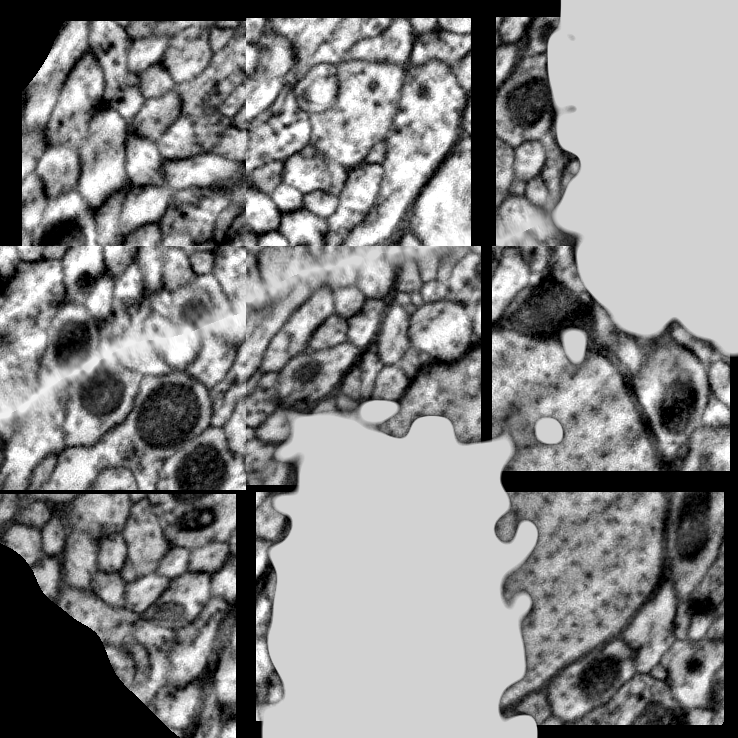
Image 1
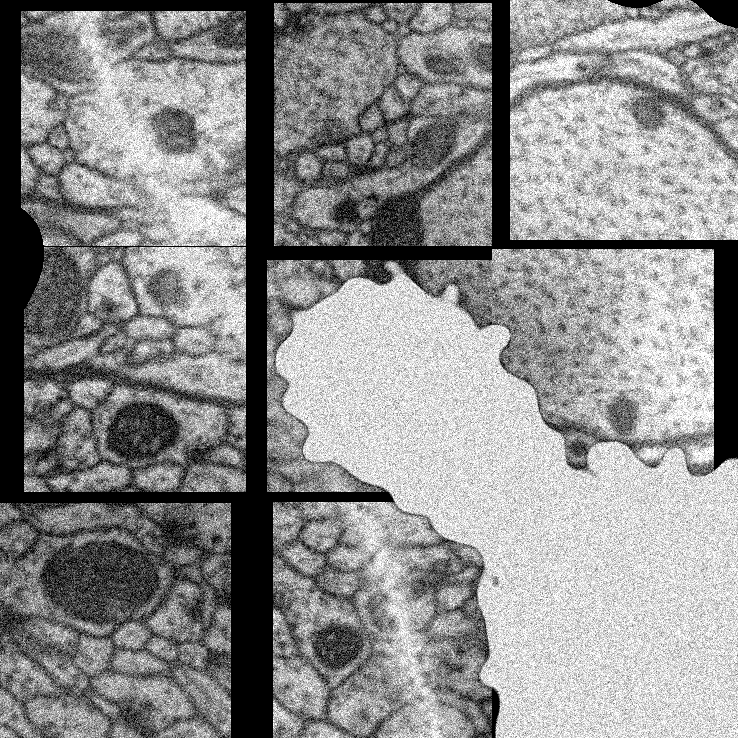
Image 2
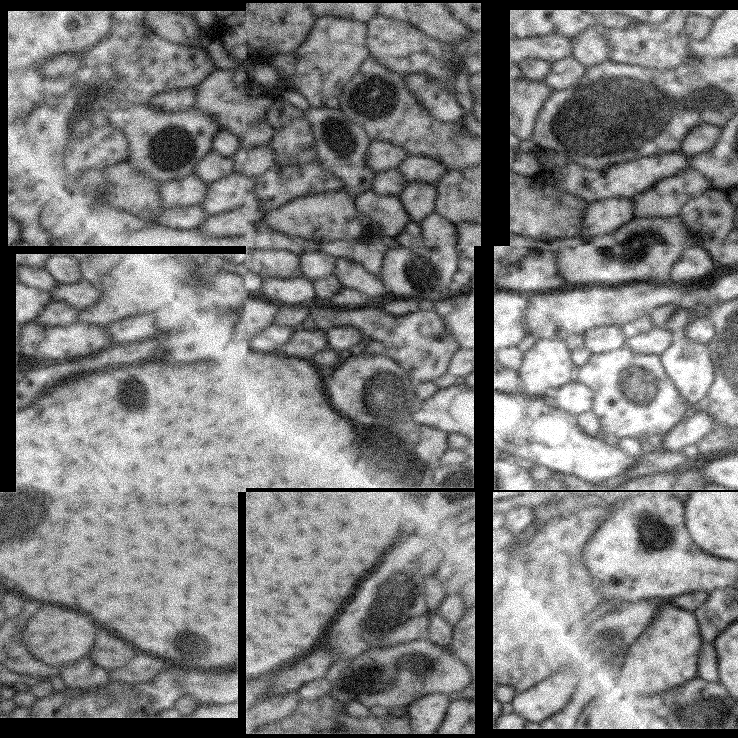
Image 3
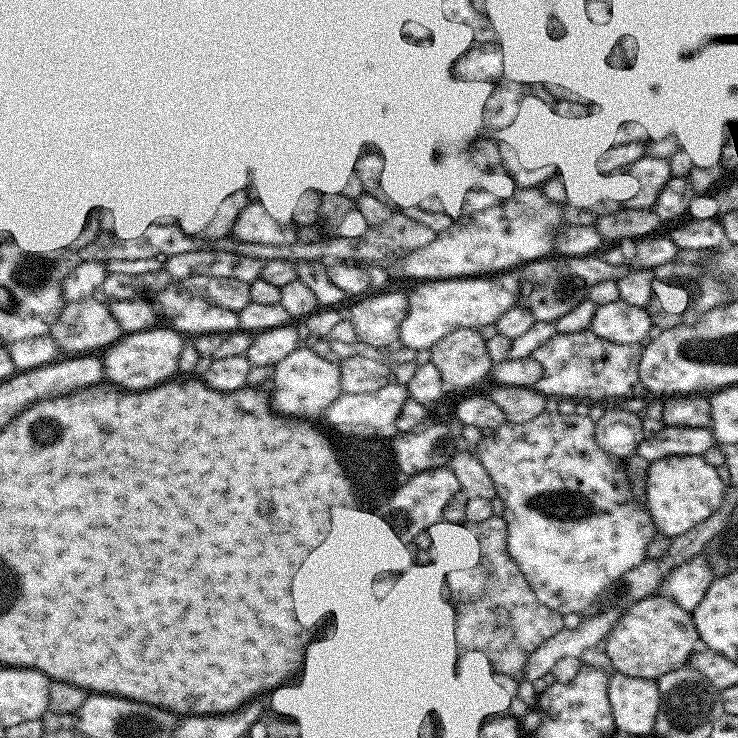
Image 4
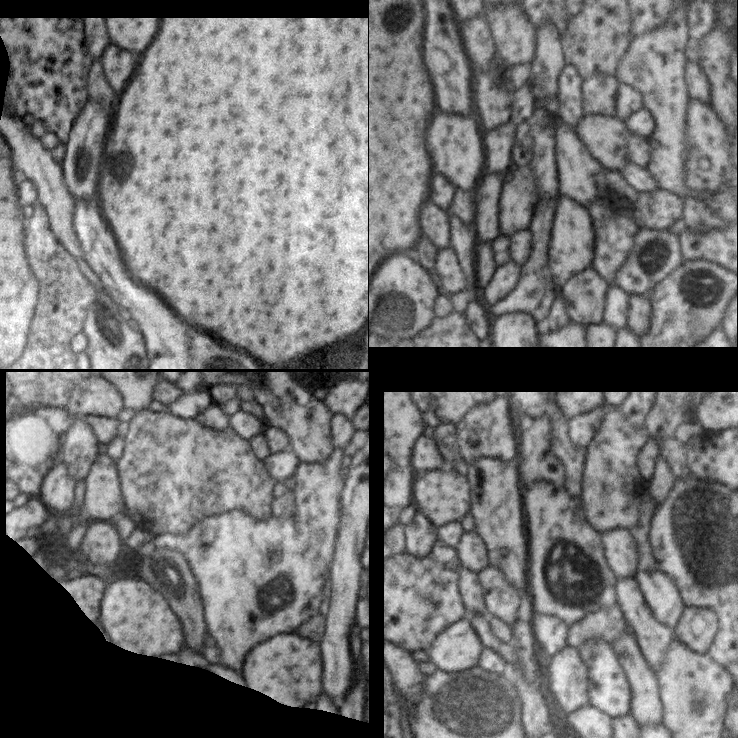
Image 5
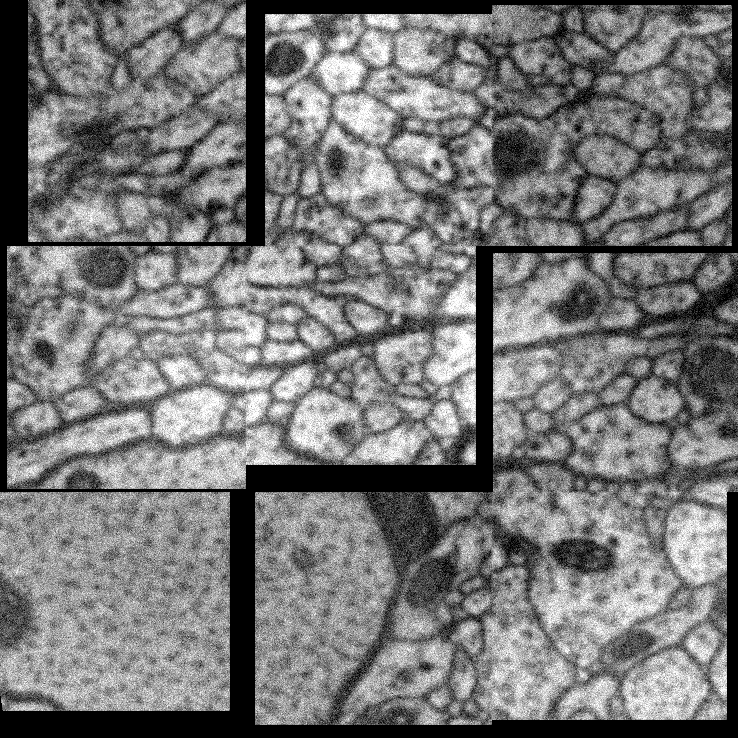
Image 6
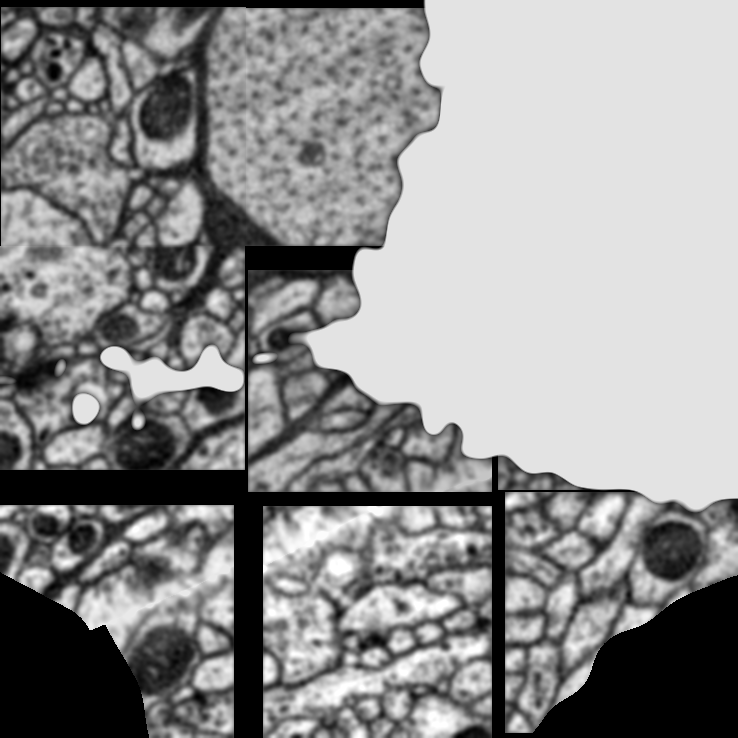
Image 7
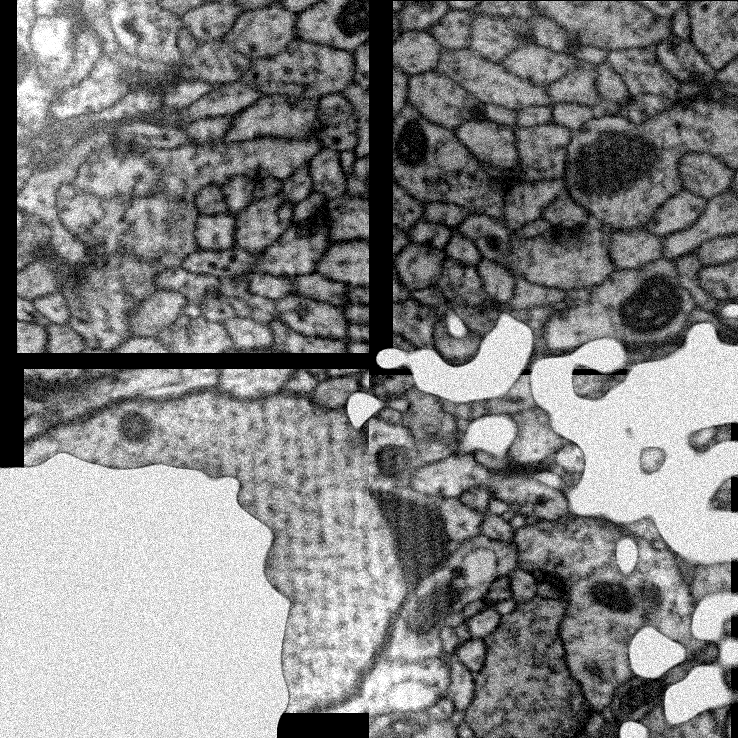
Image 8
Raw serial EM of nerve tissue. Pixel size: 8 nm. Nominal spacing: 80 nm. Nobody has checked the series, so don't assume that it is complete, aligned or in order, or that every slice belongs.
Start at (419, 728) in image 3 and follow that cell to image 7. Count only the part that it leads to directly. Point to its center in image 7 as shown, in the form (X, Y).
(87, 83)

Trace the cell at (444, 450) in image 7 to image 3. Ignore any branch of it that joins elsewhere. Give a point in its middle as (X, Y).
(333, 216)

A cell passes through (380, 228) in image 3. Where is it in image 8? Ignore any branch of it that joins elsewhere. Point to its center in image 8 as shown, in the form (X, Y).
(421, 266)

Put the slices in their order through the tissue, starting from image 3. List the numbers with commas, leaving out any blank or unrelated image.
3, 2, 5, 8, 6, 4, 1, 7

